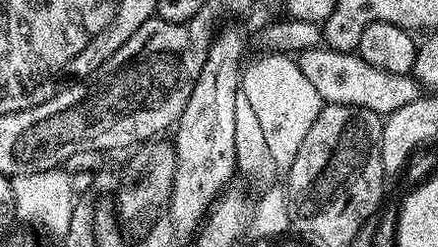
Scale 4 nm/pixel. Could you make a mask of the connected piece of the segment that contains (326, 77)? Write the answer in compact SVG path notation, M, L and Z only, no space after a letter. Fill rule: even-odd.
M319 46L297 53L296 61L301 73L312 82L323 104L360 106L385 118L400 110L400 106L408 106L408 102L416 102L420 94L420 85L413 75L388 74L388 70L376 70L376 66L368 66L364 58L352 52L337 52Z

